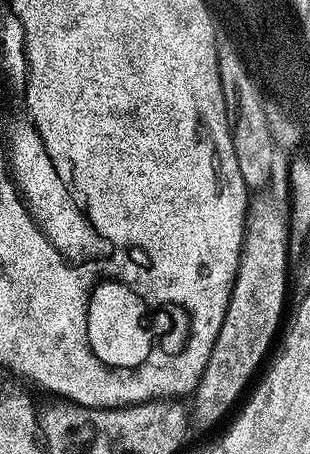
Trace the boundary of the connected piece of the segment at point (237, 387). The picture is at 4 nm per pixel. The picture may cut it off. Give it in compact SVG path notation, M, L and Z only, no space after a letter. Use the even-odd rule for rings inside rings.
M277 165L266 185L257 193L260 195L257 198L255 195L248 203L244 247L240 250L240 263L232 285L230 304L226 308L226 316L222 320L218 340L210 352L204 375L194 391L194 399L208 418L222 417L236 401L241 401L240 393L249 389L248 381L252 377L257 377L256 369L267 356L276 338L280 317L284 314L284 301L290 293L288 230L292 197L289 194L288 169L287 165Z

